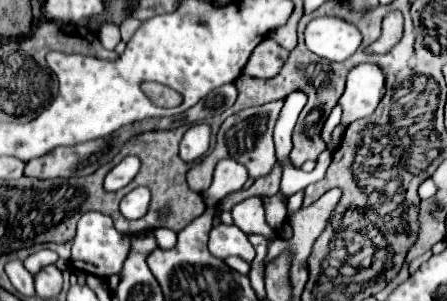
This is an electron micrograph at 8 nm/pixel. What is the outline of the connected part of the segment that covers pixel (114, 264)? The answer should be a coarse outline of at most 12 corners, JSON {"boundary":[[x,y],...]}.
{"boundary":[[107,214],[77,224],[73,268],[97,278],[121,272],[129,236]]}

